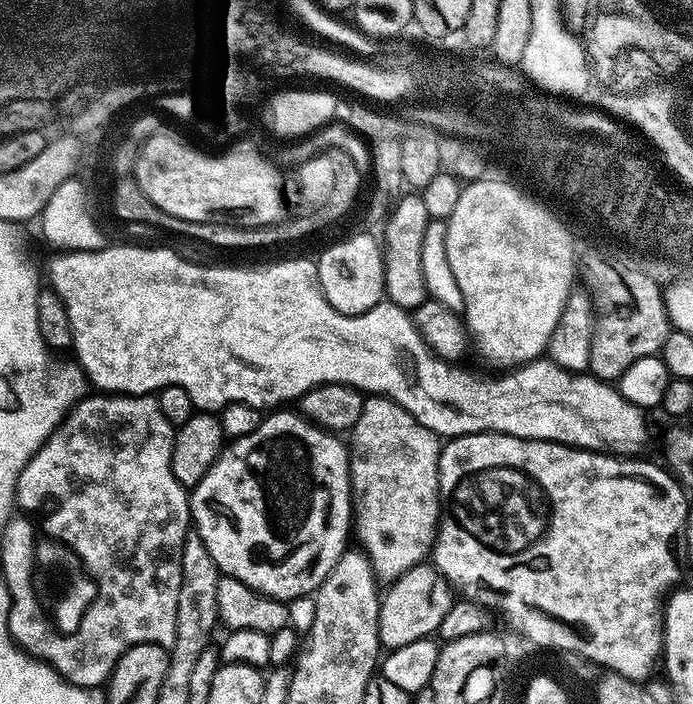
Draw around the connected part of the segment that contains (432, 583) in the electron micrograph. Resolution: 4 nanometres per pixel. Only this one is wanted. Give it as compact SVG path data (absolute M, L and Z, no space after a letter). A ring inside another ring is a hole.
M431 563L415 564L387 585L380 598L380 647L391 650L439 633L442 618L454 603L452 585Z

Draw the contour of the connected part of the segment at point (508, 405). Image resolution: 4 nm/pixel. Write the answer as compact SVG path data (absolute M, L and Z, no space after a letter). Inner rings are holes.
M125 242L126 244L116 244L111 246L105 246L99 248L96 252L70 252L67 250L61 251L56 254L56 257L48 264L48 276L52 279L50 284L51 291L58 294L58 298L66 306L66 314L70 318L70 326L72 327L72 347L71 351L76 352L75 359L78 361L81 368L84 370L84 375L88 377L88 383L93 389L99 390L104 394L119 394L121 396L147 396L149 394L159 393L161 388L170 386L182 386L182 390L186 390L186 394L190 394L192 399L193 409L201 412L215 413L217 410L223 410L227 404L249 404L255 408L261 410L272 410L277 406L284 406L287 400L292 402L299 401L301 396L308 393L311 388L317 388L323 384L349 384L351 388L359 388L361 392L365 394L379 394L382 396L389 396L394 402L398 402L398 406L402 406L410 414L414 414L414 418L418 418L418 422L422 422L422 426L426 426L426 430L436 433L441 438L451 438L454 436L469 436L470 434L478 434L479 432L501 432L507 436L517 436L523 440L549 440L555 444L570 444L574 448L585 448L587 452L607 452L613 456L623 456L625 458L635 457L644 448L644 443L648 440L648 428L644 425L645 413L641 409L633 406L630 401L626 398L622 398L622 394L617 390L611 383L600 380L597 376L591 374L585 374L582 372L568 372L562 366L558 366L553 360L547 358L541 358L538 360L529 360L527 364L521 364L513 367L511 370L504 370L501 376L487 376L484 372L475 372L472 368L463 368L463 363L453 362L451 360L444 360L443 357L437 356L432 351L431 346L428 345L422 338L422 334L416 329L416 321L405 309L398 307L396 304L390 304L387 302L381 302L373 306L370 310L366 310L361 316L347 316L342 314L338 310L334 310L334 306L330 306L330 302L324 297L324 291L320 288L320 279L316 273L315 263L310 259L308 260L280 260L277 264L264 264L261 268L207 268L204 264L191 264L188 260L183 260L176 252L171 252L168 248L135 248L137 246L132 242Z

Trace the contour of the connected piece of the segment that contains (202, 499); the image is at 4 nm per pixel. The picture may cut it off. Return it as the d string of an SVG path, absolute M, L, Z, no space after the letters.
M276 410L271 414L265 415L263 419L261 419L260 425L258 426L258 430L254 430L254 434L246 434L242 438L238 438L237 440L232 440L231 443L225 447L224 451L221 452L220 456L214 462L214 466L210 466L210 470L206 470L206 478L202 478L202 482L198 482L196 487L191 489L190 492L190 520L194 525L194 530L199 533L202 538L202 542L206 542L206 550L210 550L210 558L214 558L214 562L218 567L220 567L221 573L226 576L233 576L234 578L238 578L238 582L242 582L246 586L250 586L254 590L258 590L262 594L266 594L267 596L272 596L276 600L283 600L285 602L289 600L296 600L299 596L312 596L315 593L316 589L322 586L322 582L328 577L331 572L334 570L334 566L338 562L338 558L340 555L346 551L346 545L344 544L348 540L348 530L350 534L350 529L354 524L354 501L352 498L352 469L350 467L350 448L346 443L343 444L341 437L339 435L333 434L324 428L322 428L319 424L313 423L312 420L305 418L299 411L293 410L293 412L284 412L288 410Z

